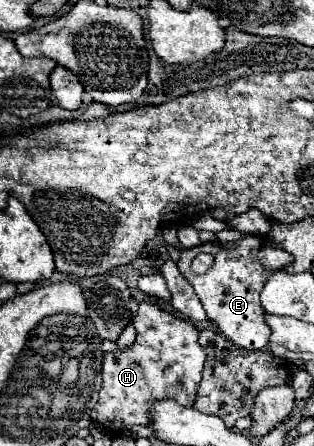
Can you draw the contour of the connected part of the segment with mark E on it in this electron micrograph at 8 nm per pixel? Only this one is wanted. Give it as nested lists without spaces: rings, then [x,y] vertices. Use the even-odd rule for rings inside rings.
[[[244,236],[242,240],[234,242],[206,242],[196,248],[182,250],[178,260],[180,272],[196,290],[208,318],[230,342],[246,350],[262,350],[268,344],[270,328],[266,328],[266,312],[260,304],[260,292],[266,280],[274,272],[284,270],[286,264],[290,264],[290,254],[282,252],[282,248],[274,248],[268,236]],[[202,252],[214,256],[214,266],[206,274],[196,276],[190,270],[190,262]]]

